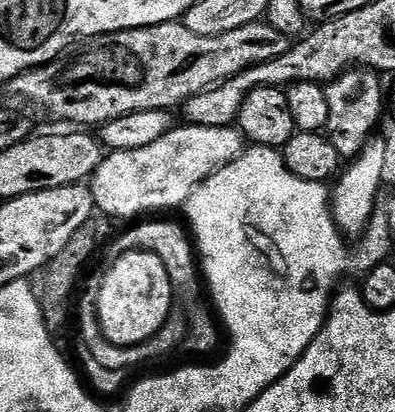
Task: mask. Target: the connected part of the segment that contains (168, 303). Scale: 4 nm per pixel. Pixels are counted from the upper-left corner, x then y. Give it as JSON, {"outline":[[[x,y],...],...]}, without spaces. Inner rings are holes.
{"outline":[[[122,253],[108,266],[101,290],[95,296],[101,336],[113,345],[131,346],[152,342],[166,328],[169,311],[175,305],[173,284],[163,263],[150,253]]]}

